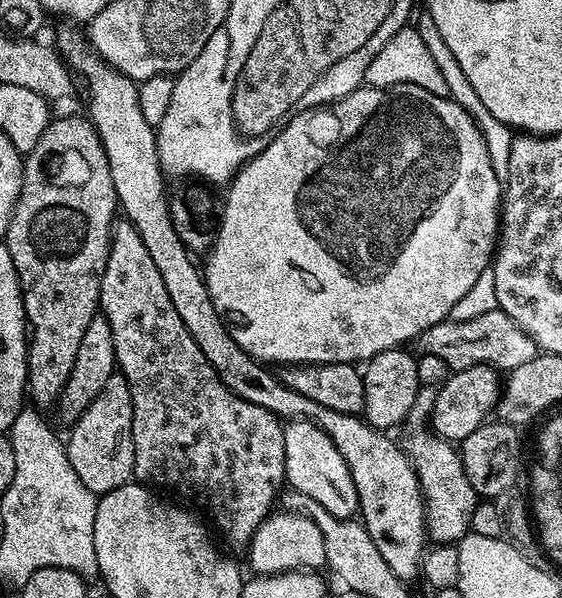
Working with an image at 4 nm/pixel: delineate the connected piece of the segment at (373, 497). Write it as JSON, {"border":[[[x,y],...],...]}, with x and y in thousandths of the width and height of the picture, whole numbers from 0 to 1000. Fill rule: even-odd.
{"border":[[[117,43],[125,45],[107,47],[94,70],[126,120],[141,127],[146,124],[160,137],[157,197],[185,242],[215,358],[246,385],[270,436],[278,436],[278,450],[285,450],[285,463],[292,468],[292,483],[299,483],[299,503],[306,503],[313,523],[320,523],[320,537],[327,537],[349,577],[356,577],[356,590],[370,597],[399,644],[406,644],[420,664],[448,671],[448,677],[463,677],[463,684],[477,684],[477,691],[493,694],[504,704],[557,701],[573,712],[577,724],[591,731],[598,751],[605,751],[605,761],[626,791],[637,826],[641,873],[649,878],[655,898],[662,898],[662,911],[676,918],[676,931],[690,938],[690,948],[708,968],[742,970],[762,896],[758,836],[751,831],[737,776],[722,763],[721,753],[687,729],[692,726],[664,714],[644,694],[598,691],[598,684],[577,684],[577,677],[562,677],[562,671],[541,664],[541,657],[512,651],[512,644],[505,644],[489,622],[488,627],[480,622],[486,619],[475,617],[434,584],[427,584],[427,577],[420,577],[402,542],[388,528],[384,510],[377,510],[377,497],[354,441],[351,446],[338,435],[343,433],[342,421],[324,408],[320,396],[313,396],[302,361],[297,301],[281,261],[281,227],[278,216],[263,209],[263,201],[249,186],[246,139],[221,129],[221,122],[203,112],[194,112],[142,52],[132,47],[137,43]]]}

